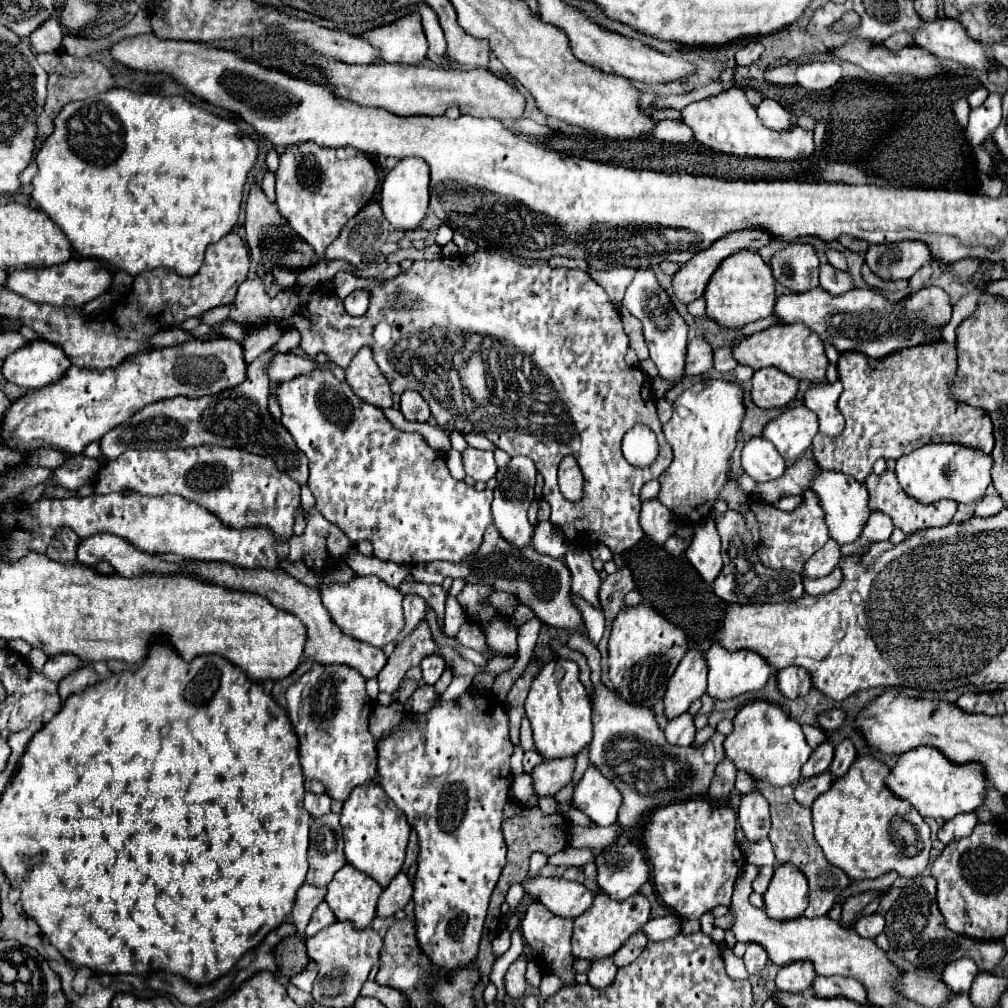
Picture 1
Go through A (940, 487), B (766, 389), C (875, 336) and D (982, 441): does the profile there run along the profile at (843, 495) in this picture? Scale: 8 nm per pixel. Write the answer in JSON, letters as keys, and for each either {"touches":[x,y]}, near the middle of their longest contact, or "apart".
{"A":"apart","B":"apart","C":"apart","D":{"touches":[843,473]}}

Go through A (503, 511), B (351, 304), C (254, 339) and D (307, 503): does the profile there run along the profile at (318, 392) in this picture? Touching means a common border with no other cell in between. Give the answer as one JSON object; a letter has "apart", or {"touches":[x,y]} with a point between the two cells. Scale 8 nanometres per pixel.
{"A":{"touches":[490,505]},"B":"apart","C":"apart","D":{"touches":[312,494]}}

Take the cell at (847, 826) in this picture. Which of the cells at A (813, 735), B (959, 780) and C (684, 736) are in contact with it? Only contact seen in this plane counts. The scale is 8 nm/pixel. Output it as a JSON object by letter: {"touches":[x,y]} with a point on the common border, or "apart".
{"A":"apart","B":{"touches":[899,798]},"C":"apart"}

